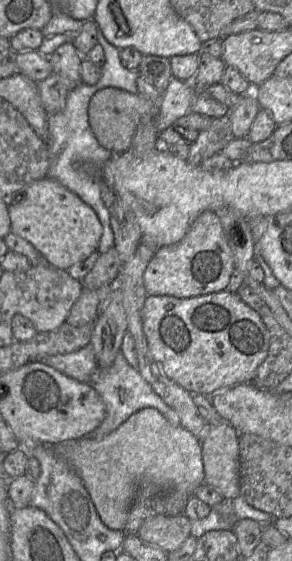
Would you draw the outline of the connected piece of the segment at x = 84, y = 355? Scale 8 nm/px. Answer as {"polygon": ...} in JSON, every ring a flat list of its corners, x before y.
{"polygon":[[89,345,75,352,50,356,38,362,43,362,62,374,89,385,102,398,106,407,106,417,96,430,83,438,100,440,115,431,132,414,145,408,154,408,173,425,180,425,178,414,153,390,152,386,144,380,139,371,127,363,121,351,113,364,106,368,98,365,94,352]]}

